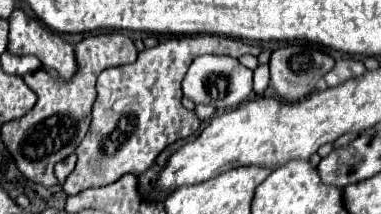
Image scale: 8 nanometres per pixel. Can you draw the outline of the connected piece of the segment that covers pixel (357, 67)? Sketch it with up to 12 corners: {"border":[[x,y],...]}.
{"border":[[341,58],[325,74],[327,86],[337,86],[353,76],[361,76],[361,60]]}

